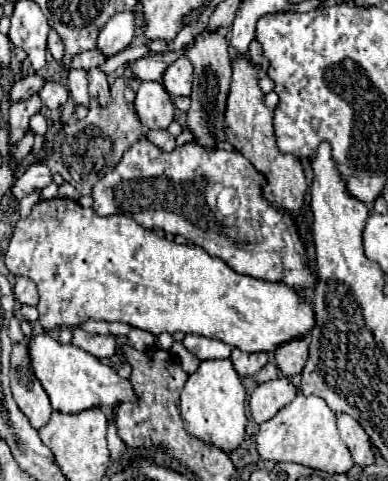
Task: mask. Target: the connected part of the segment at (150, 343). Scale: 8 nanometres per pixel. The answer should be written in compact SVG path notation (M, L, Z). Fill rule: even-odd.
M131 328L129 336L127 336L127 344L133 346L135 350L139 350L139 352L145 352L145 350L155 348L155 336L151 332L147 332L147 330Z

